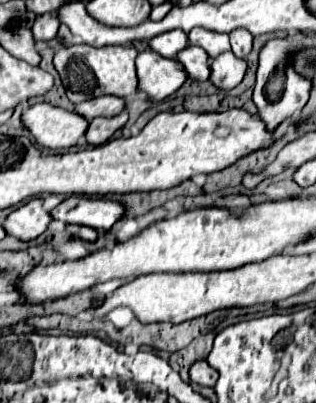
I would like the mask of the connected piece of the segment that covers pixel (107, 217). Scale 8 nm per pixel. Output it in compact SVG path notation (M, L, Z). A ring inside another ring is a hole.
M73 195L51 209L51 217L63 223L87 225L97 231L107 231L117 219L123 217L123 205L109 199L87 199Z

